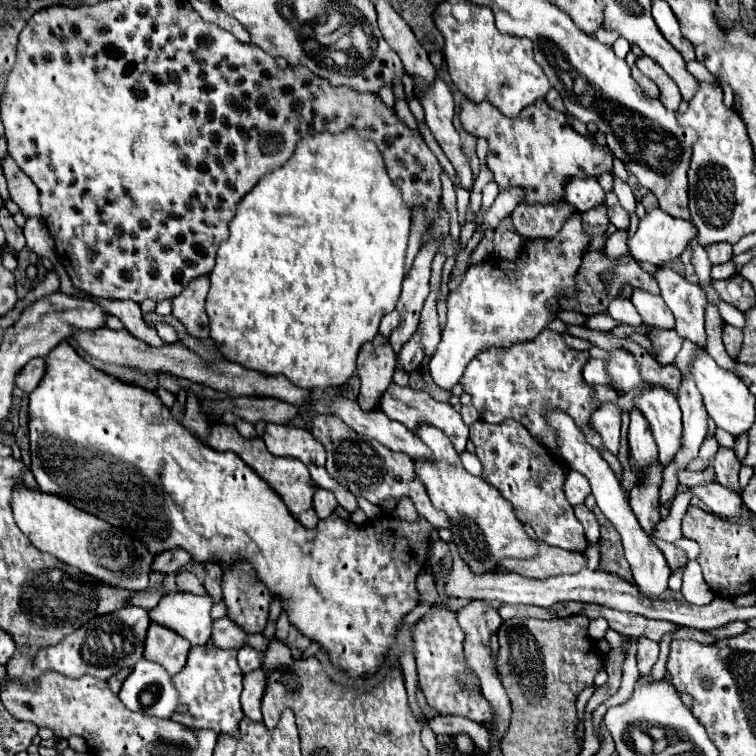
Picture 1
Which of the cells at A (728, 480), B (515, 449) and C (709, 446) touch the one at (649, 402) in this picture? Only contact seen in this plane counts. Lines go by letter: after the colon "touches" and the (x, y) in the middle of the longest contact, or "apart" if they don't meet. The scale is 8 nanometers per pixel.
A: apart
B: apart
C: apart

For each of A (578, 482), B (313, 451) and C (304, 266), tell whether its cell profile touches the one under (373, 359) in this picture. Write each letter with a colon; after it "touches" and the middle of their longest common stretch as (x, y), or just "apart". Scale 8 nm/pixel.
A: apart
B: apart
C: touches (360, 348)

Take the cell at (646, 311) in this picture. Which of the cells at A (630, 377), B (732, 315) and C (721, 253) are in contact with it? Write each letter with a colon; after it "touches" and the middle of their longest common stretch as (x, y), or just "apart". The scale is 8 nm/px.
A: apart
B: apart
C: apart

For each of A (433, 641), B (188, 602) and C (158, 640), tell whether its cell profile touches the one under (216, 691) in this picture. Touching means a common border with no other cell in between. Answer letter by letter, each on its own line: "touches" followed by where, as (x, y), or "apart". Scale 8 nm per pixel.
A: apart
B: touches (201, 645)
C: touches (185, 662)

